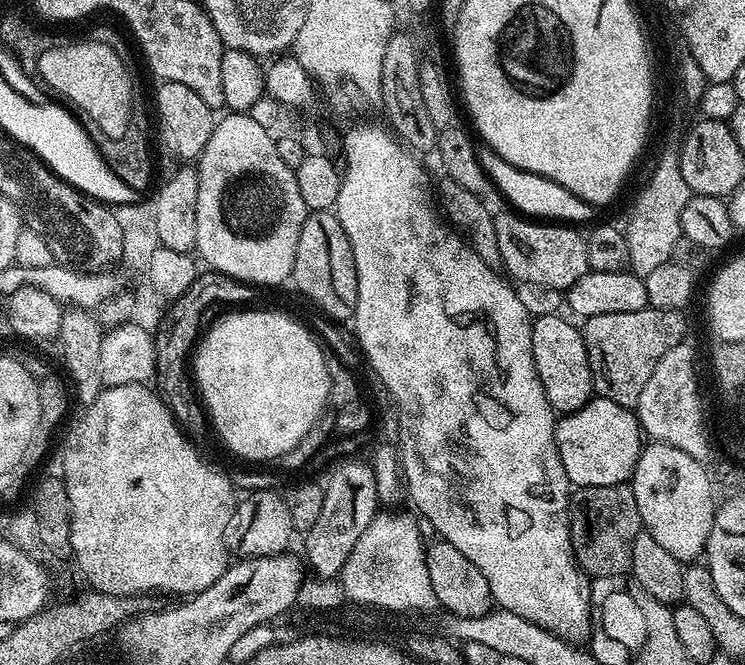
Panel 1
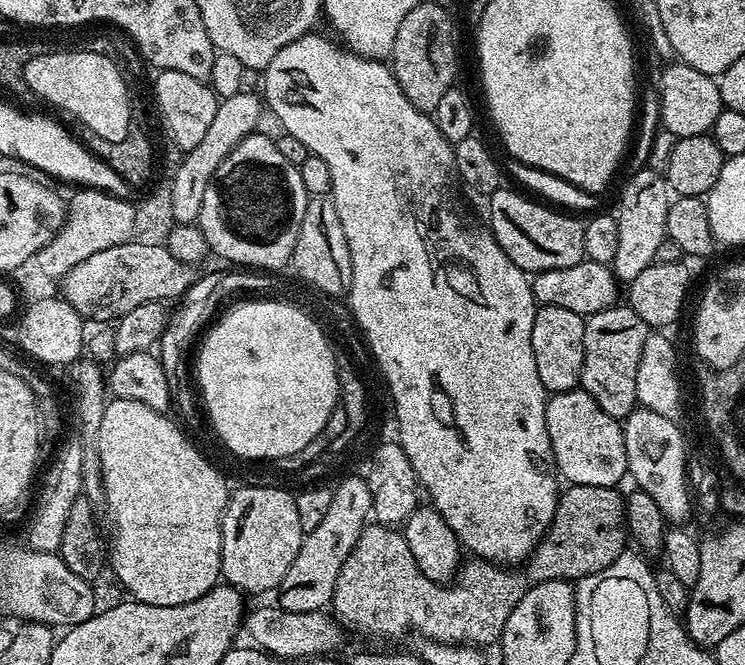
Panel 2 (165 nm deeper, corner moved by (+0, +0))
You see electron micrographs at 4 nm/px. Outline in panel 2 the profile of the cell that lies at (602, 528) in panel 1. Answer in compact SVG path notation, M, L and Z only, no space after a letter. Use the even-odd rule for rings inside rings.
M568 484L565 489L565 492L563 489L559 493L548 531L523 566L501 566L490 560L468 558L461 563L455 580L446 584L435 584L426 578L426 574L422 574L422 570L418 570L418 562L414 562L414 554L410 554L410 546L406 546L403 531L377 522L369 523L362 530L354 550L350 550L346 562L342 562L342 574L338 574L338 582L334 586L331 611L341 625L361 628L368 636L400 636L409 628L410 631L425 636L426 641L438 644L495 645L510 610L518 606L529 588L544 580L579 582L590 574L606 570L606 566L625 555L625 493L619 487L581 484Z

